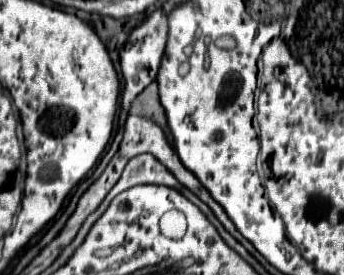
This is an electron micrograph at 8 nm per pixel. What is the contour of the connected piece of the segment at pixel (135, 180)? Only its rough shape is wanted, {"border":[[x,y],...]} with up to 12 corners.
{"border":[[151,154],[131,158],[101,204],[137,184],[177,188],[187,200],[209,208]]}

